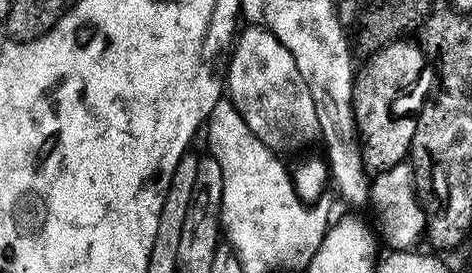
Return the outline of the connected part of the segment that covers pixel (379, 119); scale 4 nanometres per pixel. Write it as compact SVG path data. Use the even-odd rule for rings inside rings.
M400 41L390 43L385 49L381 49L377 54L370 56L367 63L358 68L355 77L355 92L353 101L355 102L355 120L359 126L359 142L363 149L363 163L367 166L368 172L378 173L388 171L397 165L408 162L413 137L417 137L417 122L414 118L398 119L395 116L395 102L398 101L399 95L403 95L419 78L423 75L423 70L428 70L429 55L422 51L415 43L411 41Z

